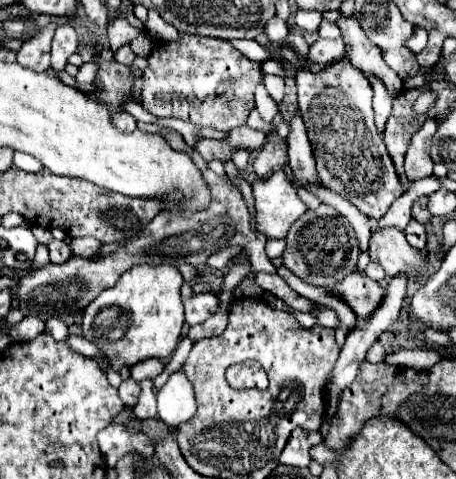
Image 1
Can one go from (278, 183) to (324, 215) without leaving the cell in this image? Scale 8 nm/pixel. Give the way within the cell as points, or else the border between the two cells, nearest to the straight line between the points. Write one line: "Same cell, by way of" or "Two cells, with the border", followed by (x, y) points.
Two cells, with the border (285, 239), (288, 236), (289, 230), (292, 228), (292, 225), (301, 216), (304, 216), (304, 213), (309, 212), (309, 210)

